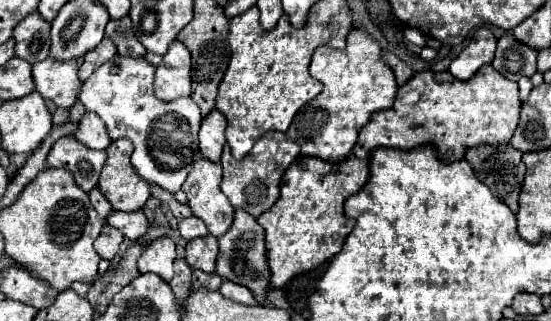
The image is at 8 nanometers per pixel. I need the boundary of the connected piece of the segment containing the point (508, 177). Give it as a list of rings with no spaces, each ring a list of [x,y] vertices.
[[[479,145],[465,153],[465,159],[475,169],[477,177],[515,213],[519,211],[519,191],[525,179],[521,155],[523,153],[511,145]]]

